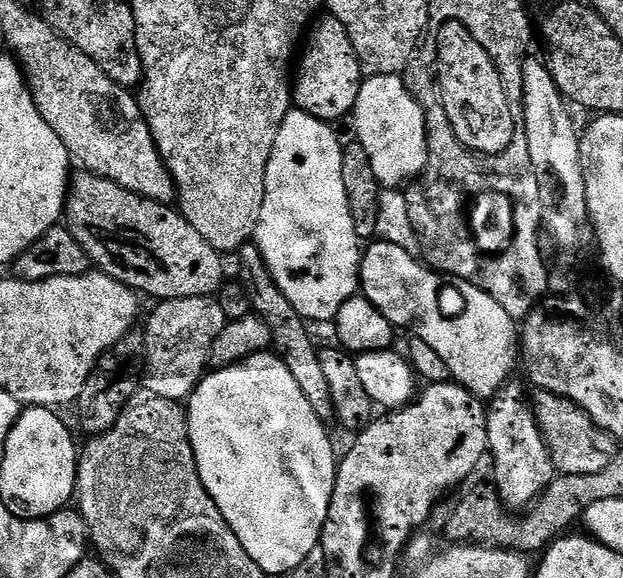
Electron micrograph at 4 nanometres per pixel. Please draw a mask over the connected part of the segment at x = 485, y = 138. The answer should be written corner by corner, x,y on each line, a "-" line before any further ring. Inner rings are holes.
457,20
442,21
435,38
434,67
435,82
439,84
439,104
444,108
446,117
449,118
450,125
457,140
463,146
476,155
497,156
504,152
509,145
514,143
518,135
517,116
513,114
513,108
509,102
505,84
501,78
502,72
498,65
489,58
488,51
483,44
477,42
472,36
472,32
467,30
461,22

